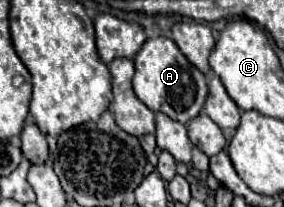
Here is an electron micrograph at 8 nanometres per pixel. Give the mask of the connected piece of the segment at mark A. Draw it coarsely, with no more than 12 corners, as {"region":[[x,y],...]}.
{"region":[[170,38],[134,58],[134,94],[186,124],[204,108],[206,78]]}

